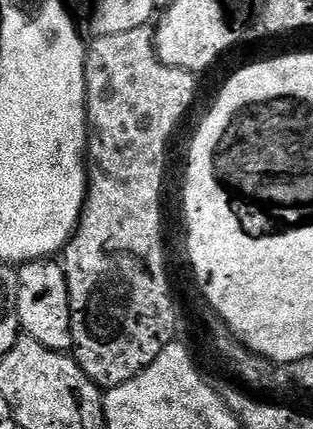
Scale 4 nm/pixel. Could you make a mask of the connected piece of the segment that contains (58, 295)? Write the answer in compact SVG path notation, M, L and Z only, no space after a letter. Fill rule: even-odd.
M56 260L25 262L19 267L16 279L18 280L16 311L21 331L27 337L38 340L38 344L46 348L61 352L71 351L73 344L70 328L70 296L63 265Z

